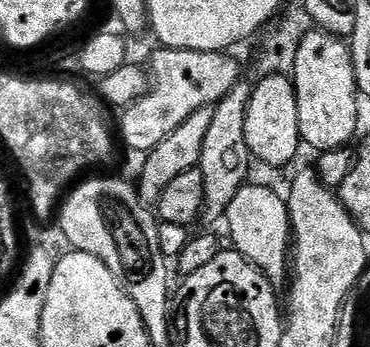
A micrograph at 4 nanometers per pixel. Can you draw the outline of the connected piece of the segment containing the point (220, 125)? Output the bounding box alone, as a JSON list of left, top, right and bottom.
[199,78,253,226]

